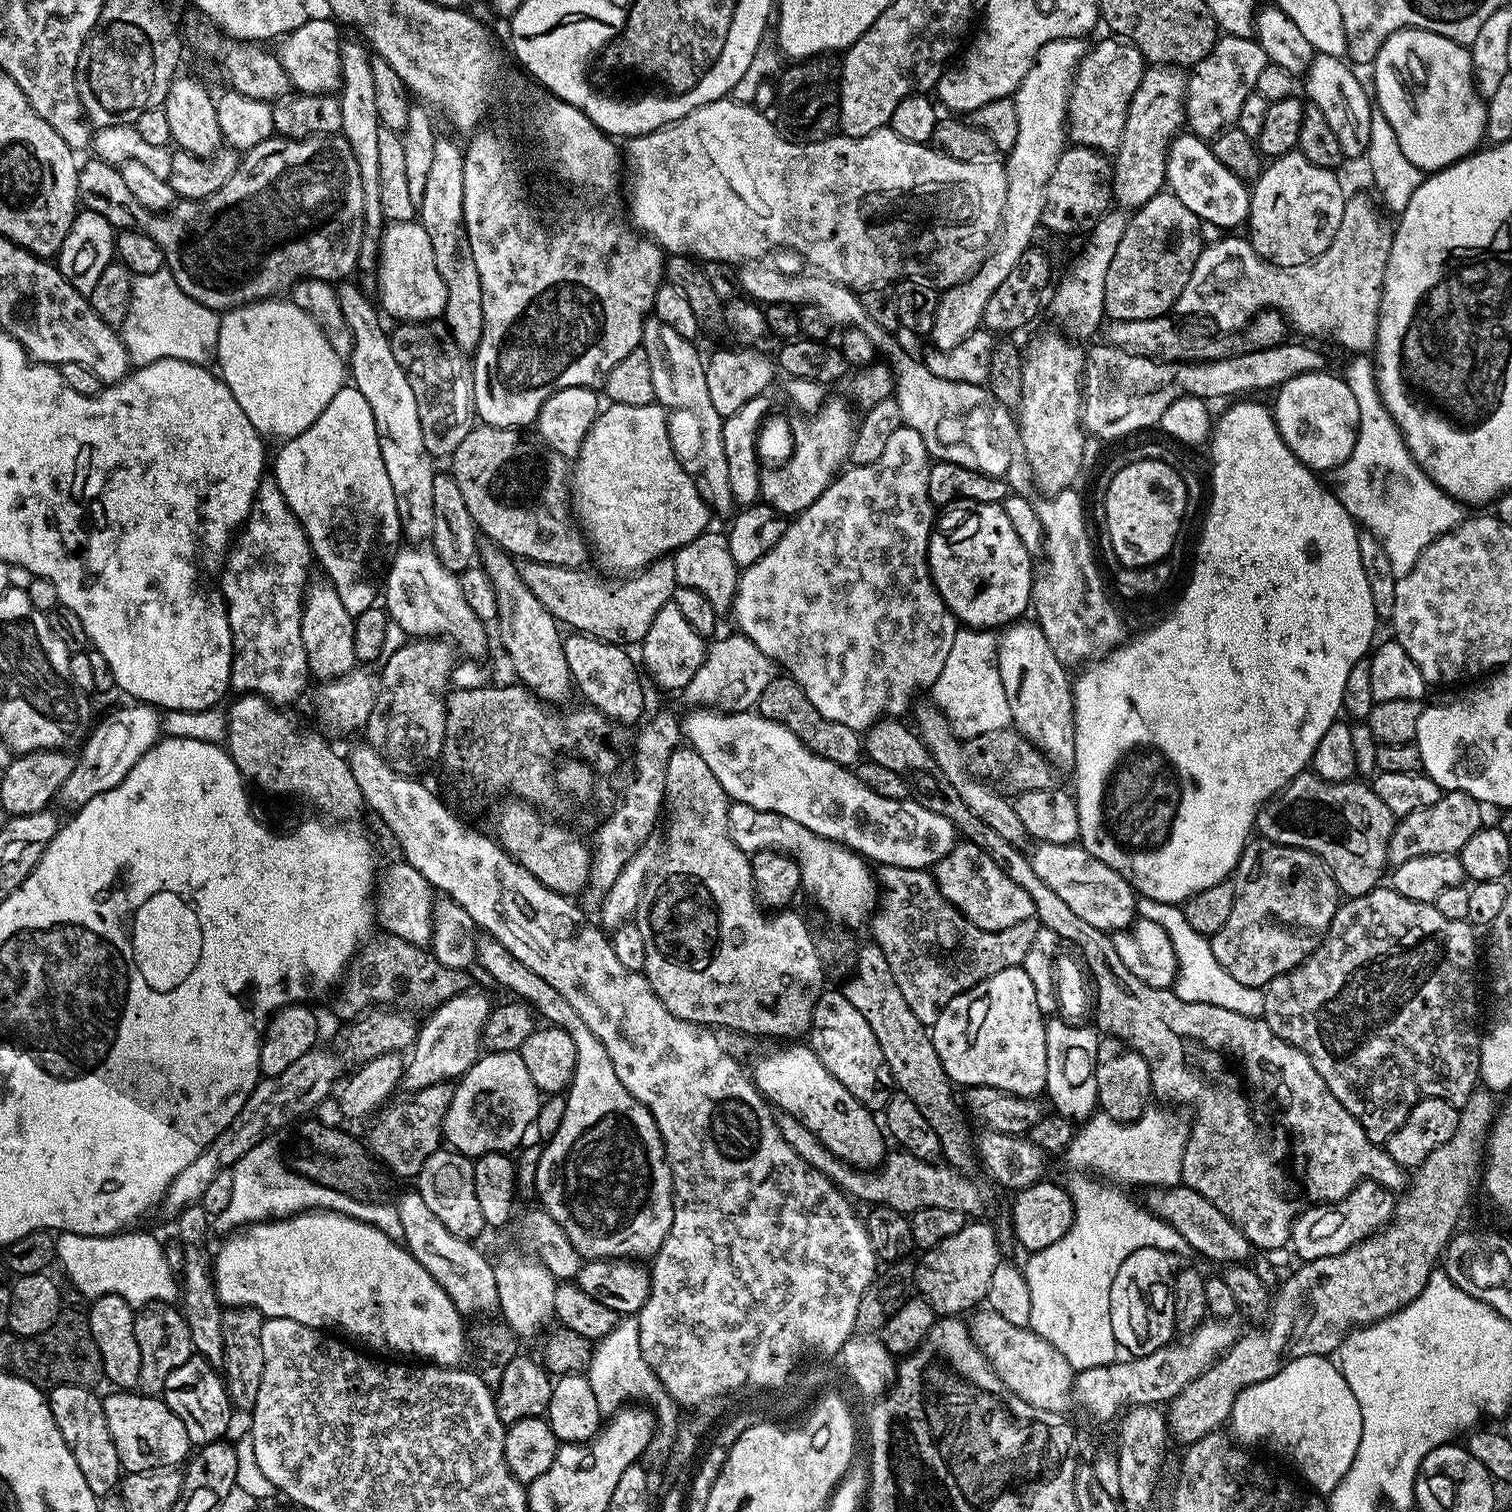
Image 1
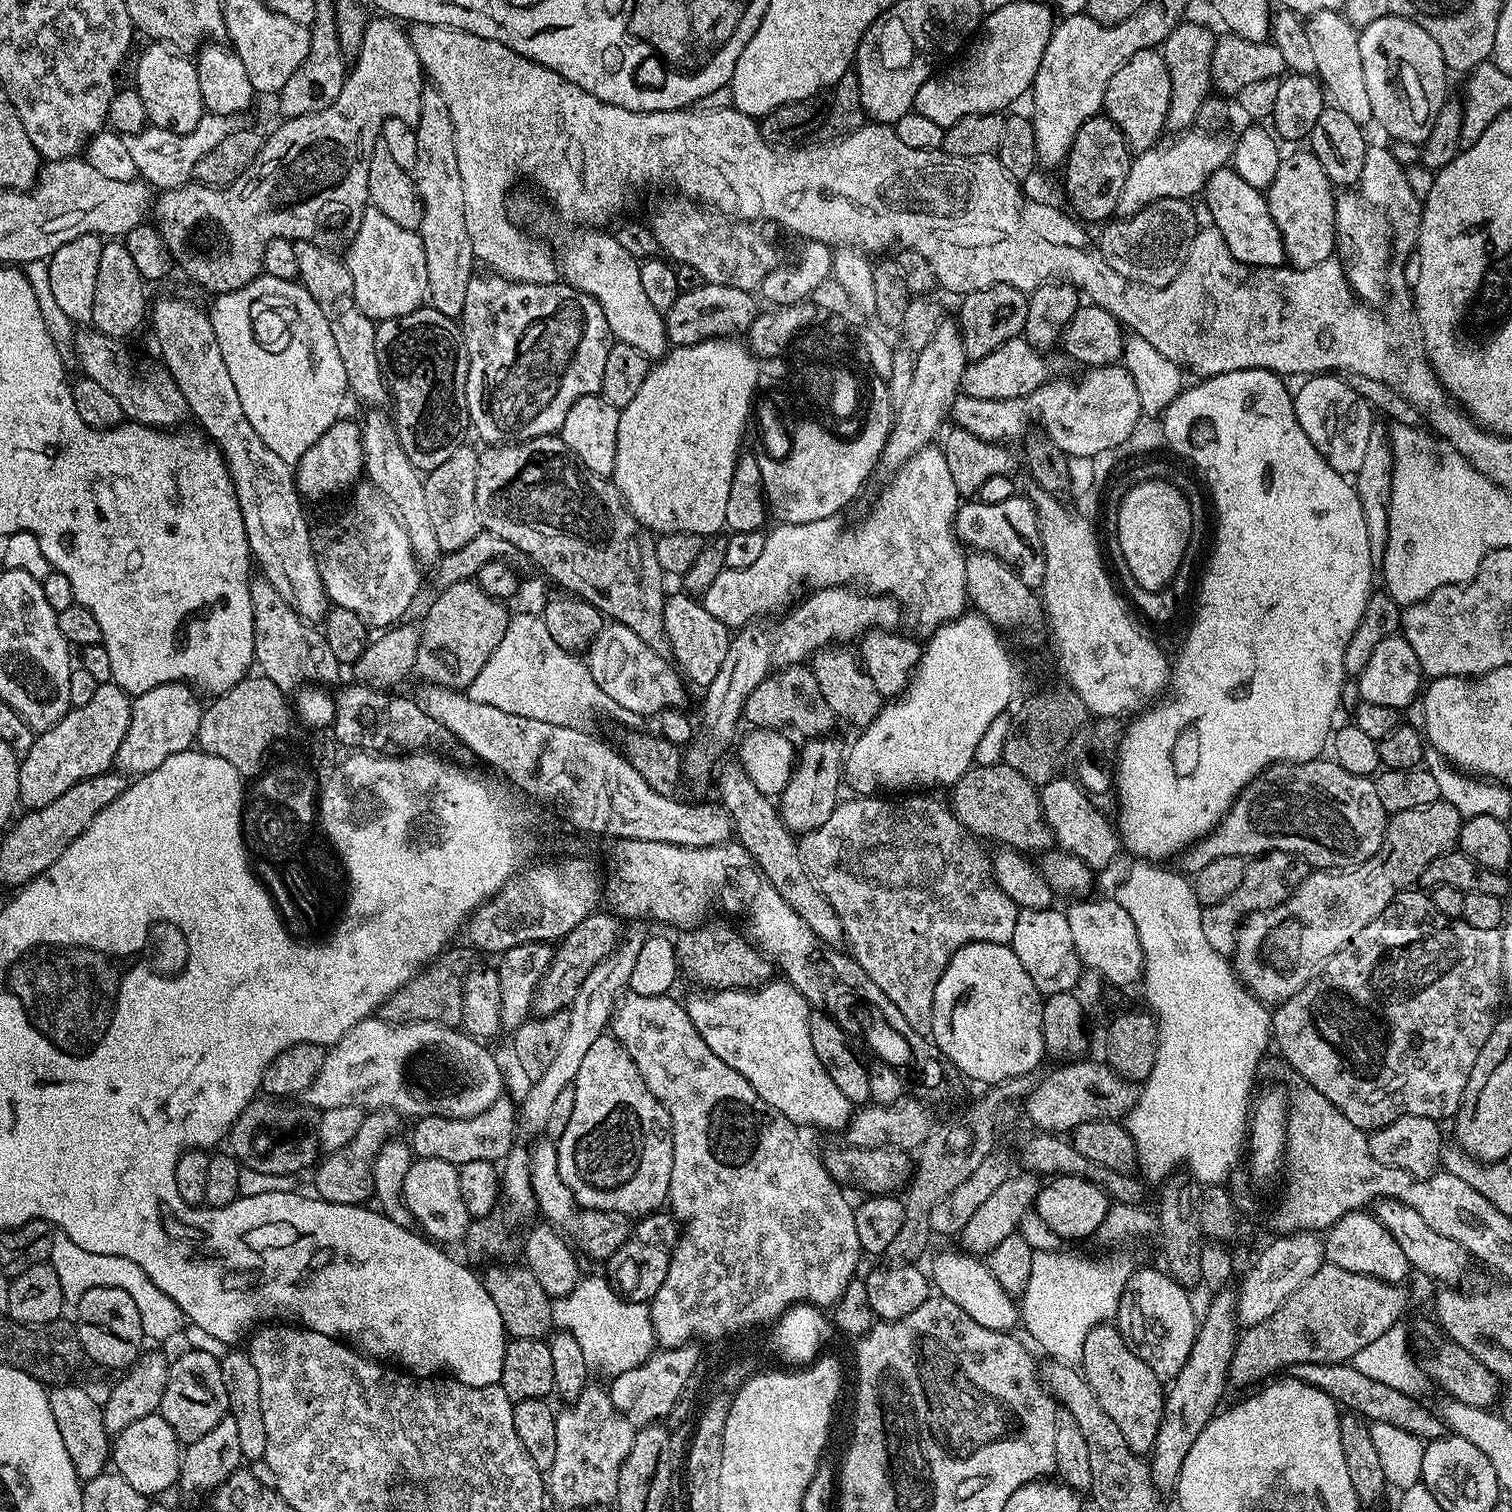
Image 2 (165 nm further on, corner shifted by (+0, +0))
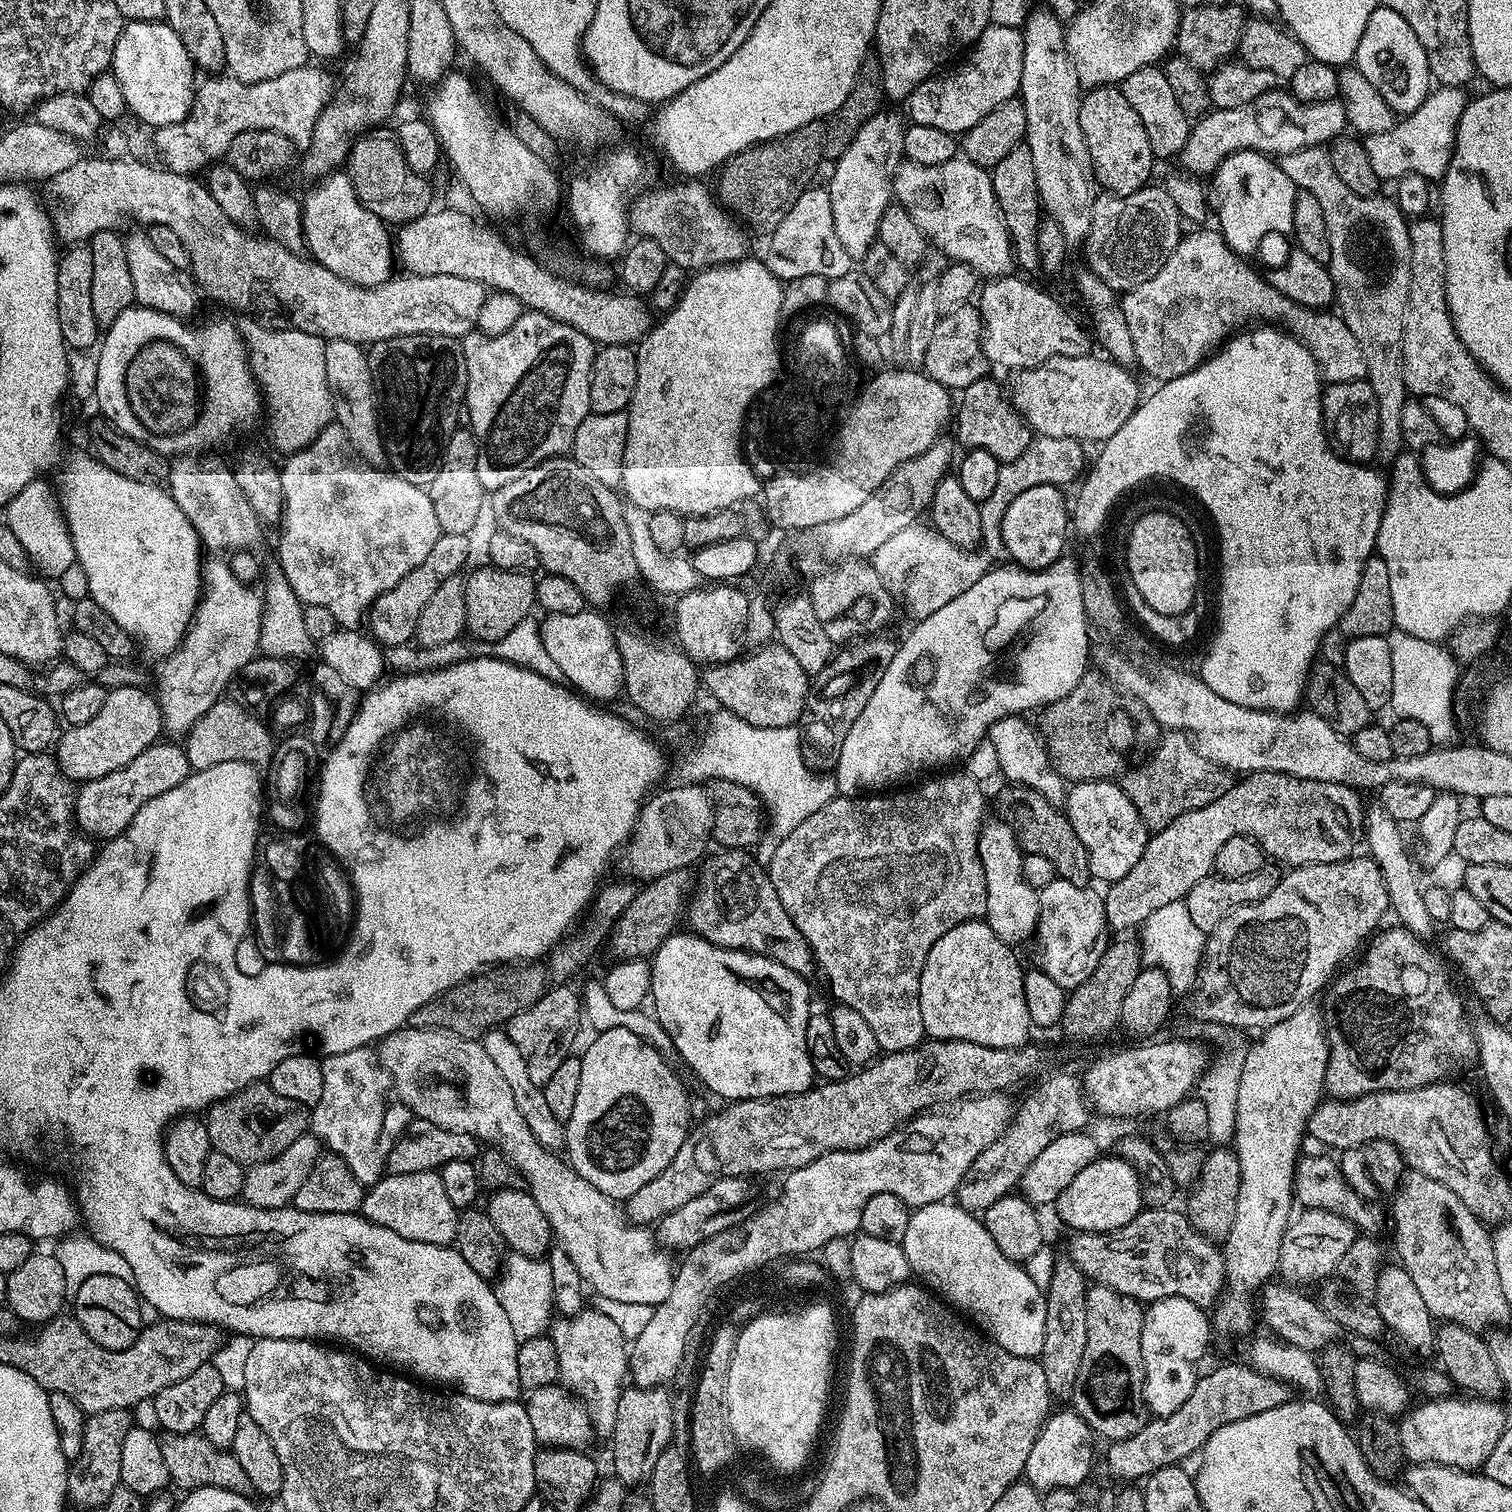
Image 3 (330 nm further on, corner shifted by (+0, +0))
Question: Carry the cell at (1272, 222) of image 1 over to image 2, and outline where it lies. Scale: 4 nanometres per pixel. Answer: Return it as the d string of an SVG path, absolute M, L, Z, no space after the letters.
M1292 152L1289 156L1287 153L1278 166L1278 174L1274 174L1274 182L1268 184L1266 195L1270 218L1274 218L1274 226L1278 226L1284 254L1291 267L1309 268L1333 259L1336 252L1334 185L1313 152Z

